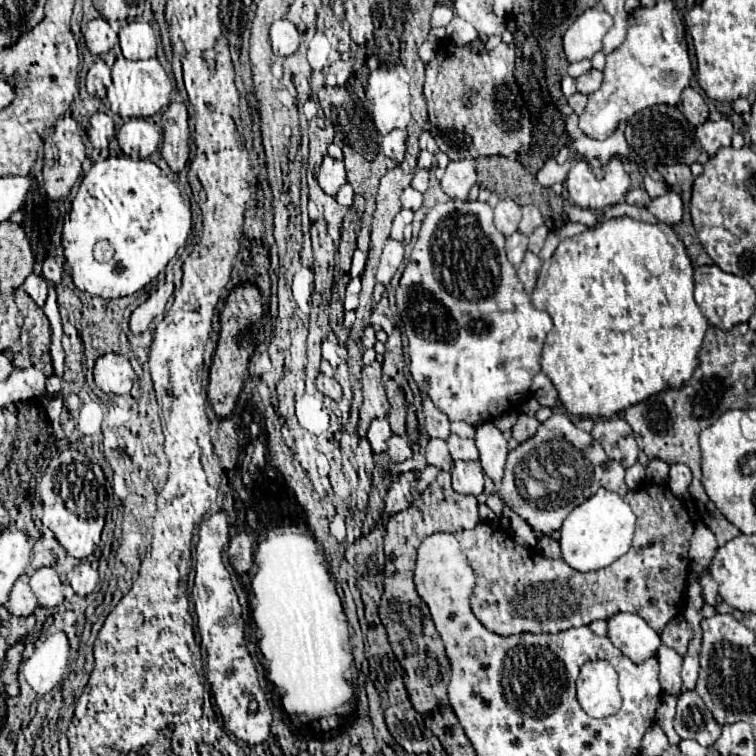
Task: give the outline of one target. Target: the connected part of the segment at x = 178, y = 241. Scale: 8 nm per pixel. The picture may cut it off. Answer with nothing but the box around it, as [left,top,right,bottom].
[63,158,192,300]

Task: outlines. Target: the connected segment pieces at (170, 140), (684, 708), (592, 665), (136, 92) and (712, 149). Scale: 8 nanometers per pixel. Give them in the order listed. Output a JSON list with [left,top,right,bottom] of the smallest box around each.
[[162,102,190,172],[674,690,722,748],[576,662,622,718],[112,56,172,120],[698,118,734,156]]

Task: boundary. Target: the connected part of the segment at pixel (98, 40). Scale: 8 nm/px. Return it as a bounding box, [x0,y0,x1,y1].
[84,18,118,56]

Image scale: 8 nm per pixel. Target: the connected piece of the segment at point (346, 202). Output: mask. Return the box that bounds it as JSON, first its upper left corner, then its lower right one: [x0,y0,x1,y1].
[336,184,354,206]

